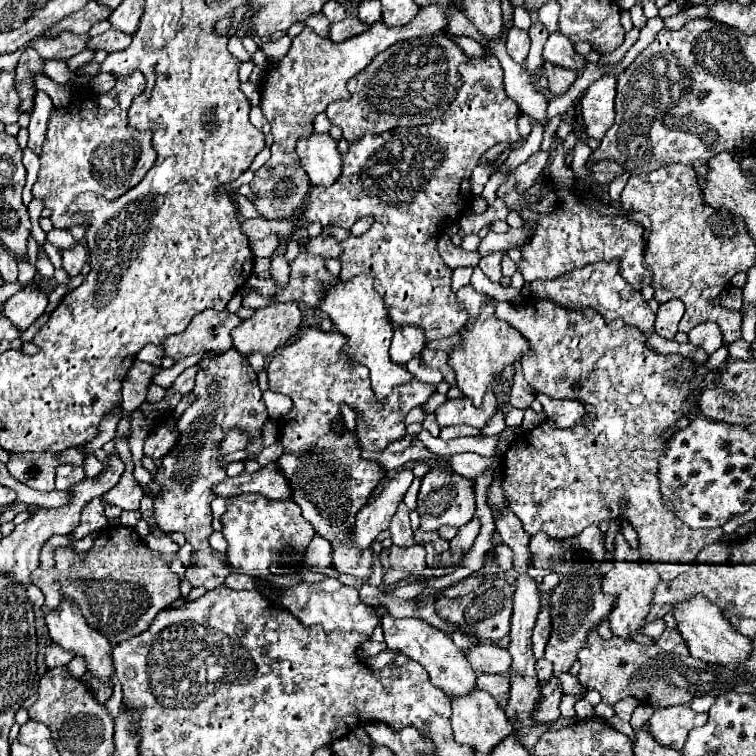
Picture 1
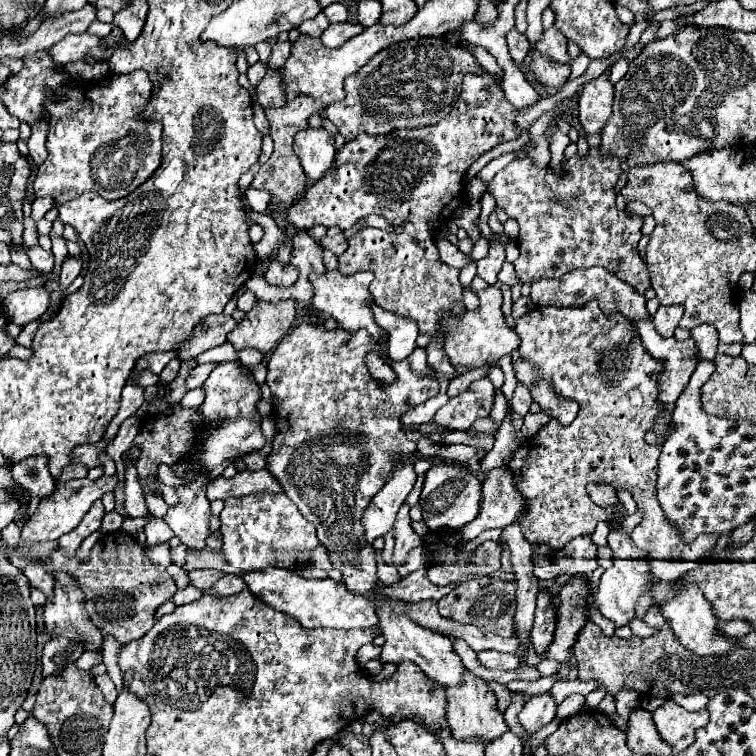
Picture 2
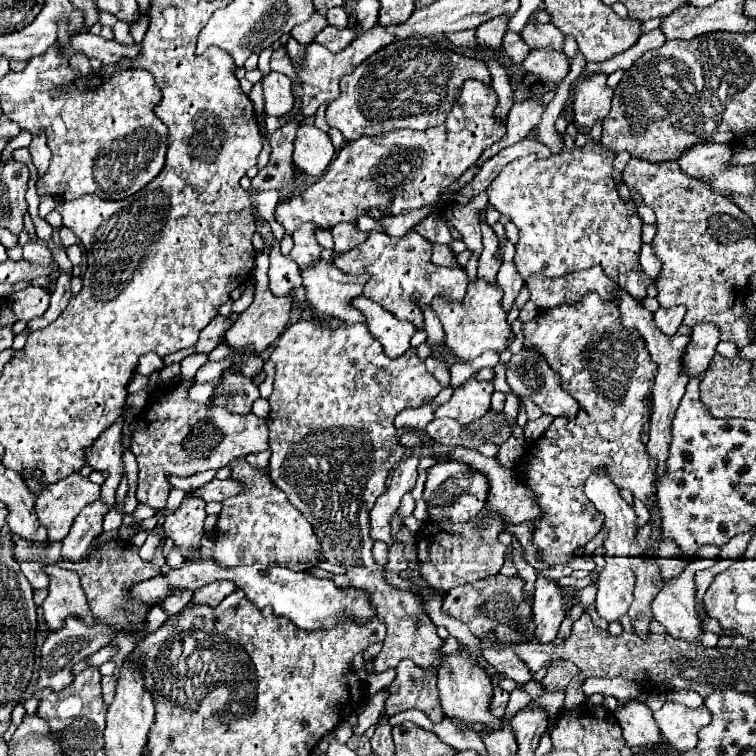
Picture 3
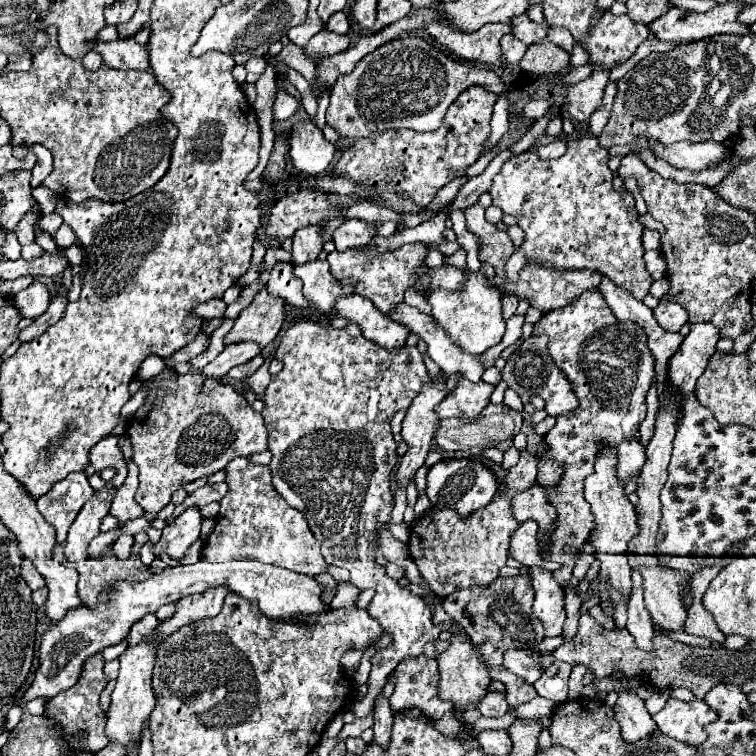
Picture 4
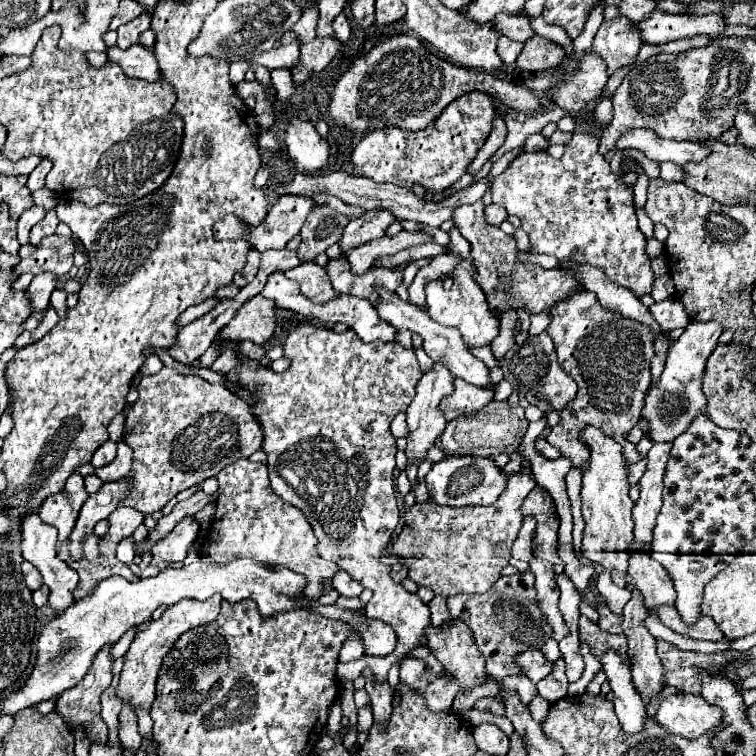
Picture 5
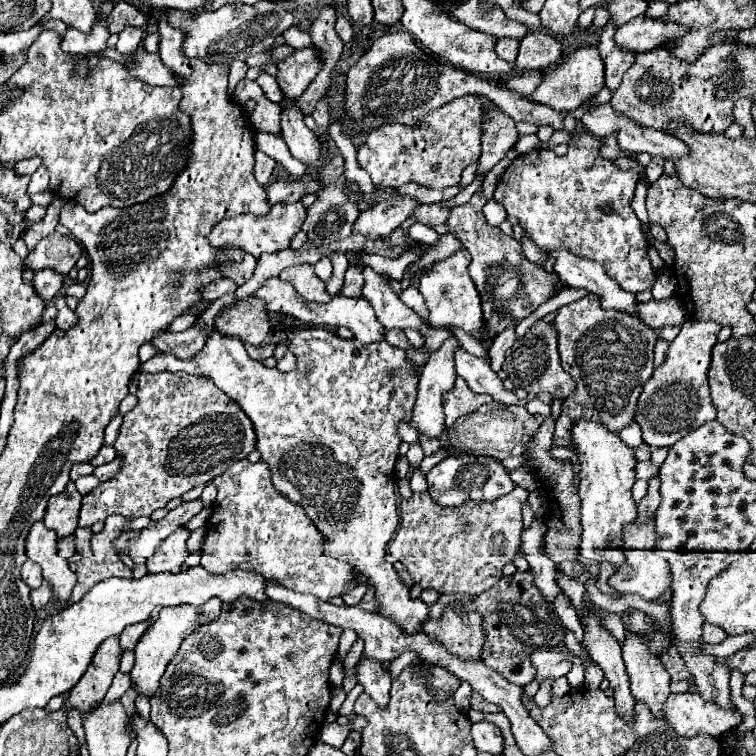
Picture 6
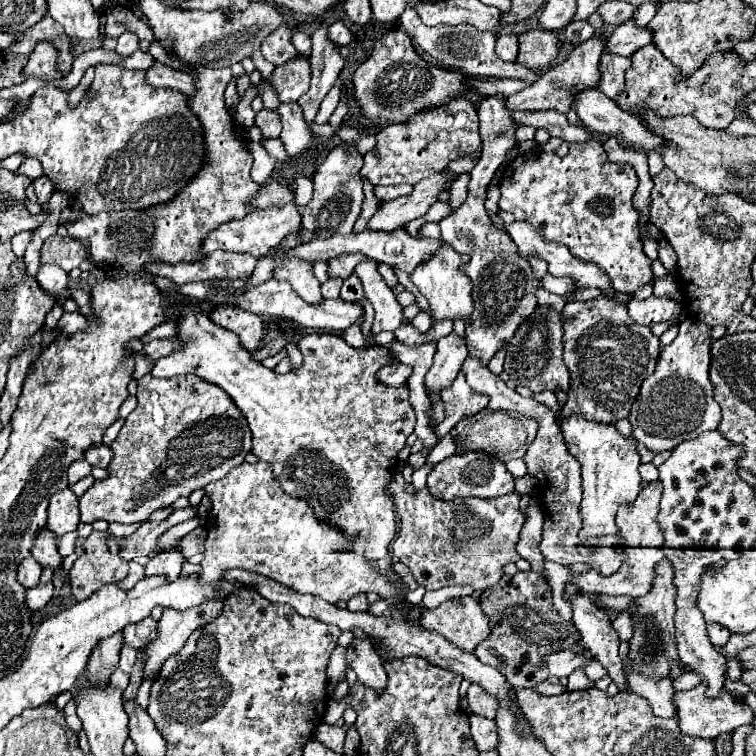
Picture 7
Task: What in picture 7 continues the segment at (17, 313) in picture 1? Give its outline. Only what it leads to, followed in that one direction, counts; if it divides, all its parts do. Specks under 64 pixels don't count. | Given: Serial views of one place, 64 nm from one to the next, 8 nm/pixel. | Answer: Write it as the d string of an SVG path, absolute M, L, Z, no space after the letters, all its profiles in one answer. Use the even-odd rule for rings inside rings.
M40 266L36 280L48 294L60 294L68 284L68 274L58 266Z

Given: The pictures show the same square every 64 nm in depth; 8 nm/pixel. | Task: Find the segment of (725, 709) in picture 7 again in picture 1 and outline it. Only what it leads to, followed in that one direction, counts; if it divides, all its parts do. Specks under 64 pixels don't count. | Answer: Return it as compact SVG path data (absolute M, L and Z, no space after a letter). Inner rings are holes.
M672 706L654 710L646 728L654 736L654 740L666 748L682 750L686 744L686 736L692 728L706 724L708 714L698 714L688 706Z

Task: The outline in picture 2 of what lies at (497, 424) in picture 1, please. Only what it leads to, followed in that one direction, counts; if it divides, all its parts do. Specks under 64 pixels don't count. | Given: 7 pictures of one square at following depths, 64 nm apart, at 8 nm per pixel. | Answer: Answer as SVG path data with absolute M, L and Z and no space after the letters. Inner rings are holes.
M497 392L494 397L494 404L490 412L490 418L500 426L506 416L507 409L507 401L503 393Z

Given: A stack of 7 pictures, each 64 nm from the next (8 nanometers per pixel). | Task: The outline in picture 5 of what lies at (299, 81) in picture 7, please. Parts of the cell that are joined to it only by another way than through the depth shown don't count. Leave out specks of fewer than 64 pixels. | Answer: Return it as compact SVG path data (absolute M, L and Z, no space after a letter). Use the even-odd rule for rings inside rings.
M326 36L326 38L314 38L312 42L300 46L300 62L290 70L294 84L302 86L304 82L308 82L312 72L322 72L332 58L342 50L344 42L334 38L334 36Z

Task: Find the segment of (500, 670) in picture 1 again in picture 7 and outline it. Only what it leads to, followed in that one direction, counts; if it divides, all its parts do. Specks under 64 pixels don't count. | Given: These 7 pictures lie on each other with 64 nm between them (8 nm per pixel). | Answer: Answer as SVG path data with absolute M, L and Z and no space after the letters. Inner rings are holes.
M562 650L562 652L548 654L544 658L544 666L548 668L548 672L552 676L558 676L558 678L566 678L566 676L572 674L572 670L584 668L582 658L578 654L574 654L572 650Z

